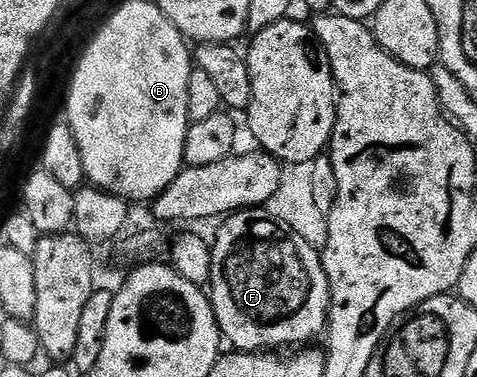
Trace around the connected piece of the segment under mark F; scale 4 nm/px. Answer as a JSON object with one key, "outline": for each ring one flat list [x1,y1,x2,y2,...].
{"outline":[[247,208,230,215,216,232,215,242,213,238,209,297,219,333,239,352,271,352,279,348,275,346,298,347,314,343,311,341,326,331,327,309,331,307,329,280,323,271,320,251,308,249,306,258,305,246,292,228,259,213,258,209]]}

